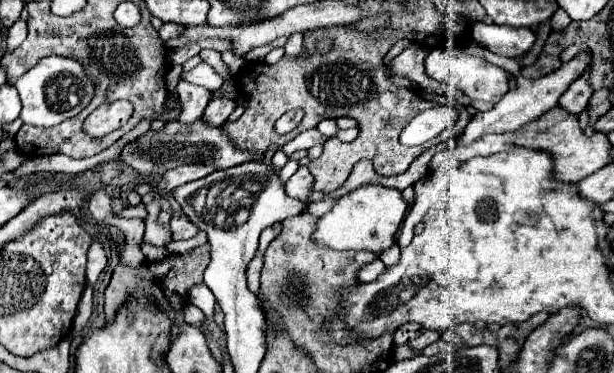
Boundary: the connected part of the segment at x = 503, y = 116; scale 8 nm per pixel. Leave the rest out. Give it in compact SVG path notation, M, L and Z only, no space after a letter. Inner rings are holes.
M579 55L577 59L561 65L561 69L539 77L539 79L525 79L525 77L517 77L517 89L507 91L505 97L495 105L495 109L485 111L485 113L477 113L469 125L465 127L465 131L459 135L459 145L469 145L473 141L477 141L477 137L483 137L485 133L513 133L517 131L521 125L541 117L541 113L553 109L559 101L559 97L567 91L567 87L585 71L585 65L591 65L591 57L587 55Z

